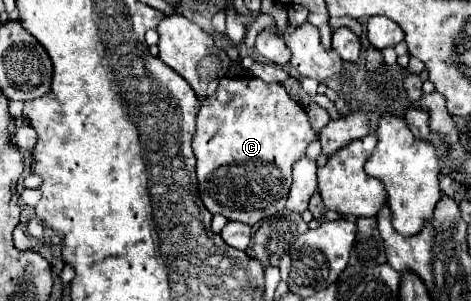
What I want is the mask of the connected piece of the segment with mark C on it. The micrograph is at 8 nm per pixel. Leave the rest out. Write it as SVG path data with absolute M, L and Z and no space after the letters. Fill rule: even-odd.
M221 78L219 90L231 94L227 104L221 104L215 96L203 100L197 116L197 132L193 138L193 154L197 158L197 180L205 208L211 214L223 214L227 220L243 224L257 224L285 208L287 190L291 188L291 166L305 154L305 148L315 140L307 112L295 100L289 98L281 84L265 84L259 78Z

